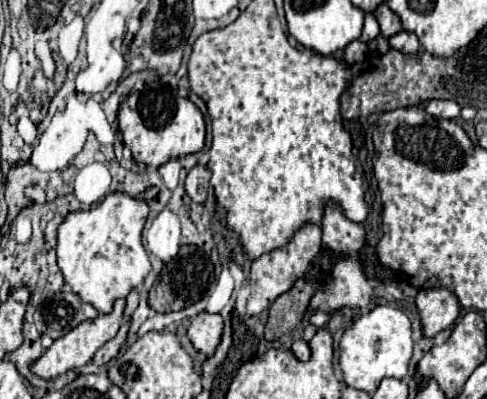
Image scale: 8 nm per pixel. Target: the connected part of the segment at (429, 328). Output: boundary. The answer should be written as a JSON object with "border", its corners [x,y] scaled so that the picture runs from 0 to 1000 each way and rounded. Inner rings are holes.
{"border":[[[918,722],[860,727],[852,757],[873,842],[893,842],[897,832],[922,822],[947,782],[938,742]]]}

